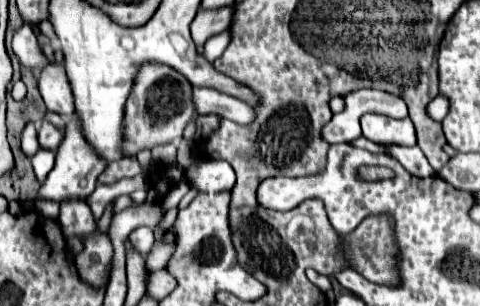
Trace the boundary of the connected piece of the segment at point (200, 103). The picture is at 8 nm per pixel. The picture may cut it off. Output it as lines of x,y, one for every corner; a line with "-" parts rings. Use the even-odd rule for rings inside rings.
194,87
192,101
194,101
196,115
218,115
218,117
232,119
240,125
246,125
254,119
254,109
250,105
246,105
244,101
230,97
218,89

